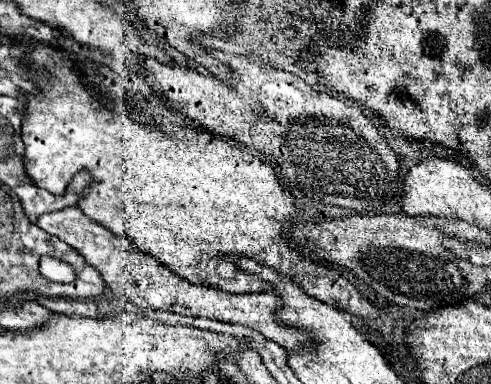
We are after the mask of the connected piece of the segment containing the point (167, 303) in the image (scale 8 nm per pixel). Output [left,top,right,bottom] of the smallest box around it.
[38,208,316,352]

